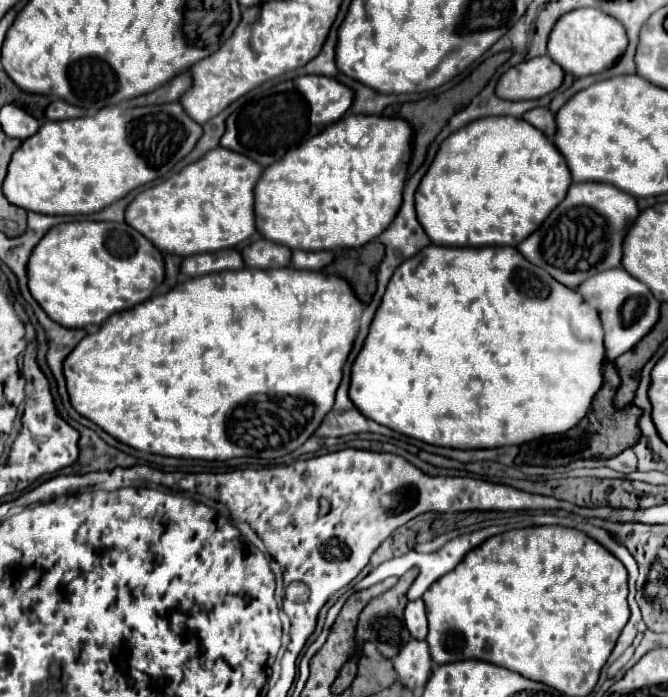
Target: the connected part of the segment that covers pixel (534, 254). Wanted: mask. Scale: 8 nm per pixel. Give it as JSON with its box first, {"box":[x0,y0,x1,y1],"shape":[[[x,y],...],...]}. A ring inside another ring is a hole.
{"box":[517,182,639,288],"shape":[[[601,182],[571,184],[565,200],[545,218],[545,222],[533,232],[533,236],[527,236],[517,246],[517,250],[531,264],[549,272],[563,286],[575,288],[577,284],[581,284],[583,280],[587,280],[589,276],[593,276],[597,272],[621,266],[621,242],[637,216],[639,216],[639,208],[637,208],[635,198],[629,196],[627,192],[621,192],[619,188],[613,188],[611,184],[601,184]]]}

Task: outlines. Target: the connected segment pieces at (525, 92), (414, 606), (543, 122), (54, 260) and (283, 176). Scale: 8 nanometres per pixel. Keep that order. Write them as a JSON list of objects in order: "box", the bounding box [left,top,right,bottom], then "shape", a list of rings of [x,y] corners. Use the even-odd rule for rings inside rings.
[{"box":[495,58,563,100],"shape":[[[531,58],[509,68],[497,82],[495,94],[503,100],[535,100],[553,90],[563,82],[563,70],[549,58]]]},{"box":[404,600,427,640],"shape":[[[413,600],[407,604],[404,610],[404,623],[415,640],[425,640],[427,636],[427,618],[425,618],[425,606],[423,600]]]},{"box":[523,108,555,138],"shape":[[[533,108],[523,114],[523,120],[533,124],[537,130],[541,130],[547,138],[555,136],[555,114],[549,108]]]},{"box":[27,222,163,328],"shape":[[[65,222],[51,228],[33,248],[27,262],[27,286],[45,314],[65,328],[99,326],[111,314],[127,310],[147,300],[155,286],[163,282],[163,256],[137,230],[125,222]]]},{"box":[255,114,411,250],"shape":[[[345,114],[339,122],[327,126],[321,134],[313,136],[305,144],[289,150],[281,160],[275,164],[267,166],[255,186],[255,226],[259,234],[271,242],[283,244],[291,250],[331,250],[331,248],[357,248],[367,244],[369,240],[377,238],[393,220],[397,214],[397,208],[401,206],[401,192],[405,184],[405,174],[407,174],[407,160],[411,156],[411,126],[405,120],[397,118],[379,118],[379,116],[355,116],[355,114]]]}]

